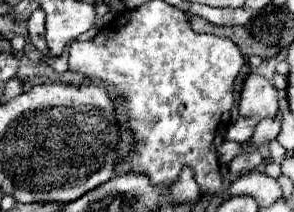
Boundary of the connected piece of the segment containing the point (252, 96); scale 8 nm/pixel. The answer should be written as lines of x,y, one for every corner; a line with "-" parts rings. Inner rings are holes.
249,74
239,100
239,118
229,126
225,138
235,142
247,142
259,120
273,118
277,114
277,90
263,76

